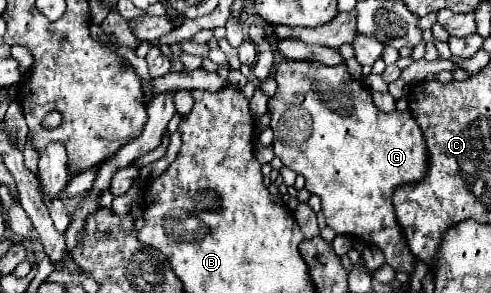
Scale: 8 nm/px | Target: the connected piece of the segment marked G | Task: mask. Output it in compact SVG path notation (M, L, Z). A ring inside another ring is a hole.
M281 60L277 68L271 70L271 74L275 76L277 84L279 84L279 90L277 94L271 98L269 102L269 108L271 108L271 128L275 132L275 140L273 140L273 150L275 150L275 156L281 158L281 162L291 168L293 172L305 176L305 188L311 192L311 194L317 194L321 198L321 206L323 206L323 214L327 218L327 226L331 226L337 234L347 234L347 236L355 236L355 238L361 238L373 246L377 246L383 254L385 254L385 262L389 266L393 266L397 272L413 272L415 270L415 256L413 252L409 250L405 238L403 238L403 232L401 232L401 226L395 218L395 208L393 208L393 192L397 186L403 186L403 184L411 184L411 182L419 182L427 176L427 170L429 170L429 162L427 162L427 144L425 144L425 136L419 128L419 124L415 122L413 114L409 110L405 112L381 112L379 108L375 108L373 100L371 100L371 92L357 80L353 80L347 72L347 66L345 64L337 64L337 66L321 66L321 64L309 64L307 60Z

